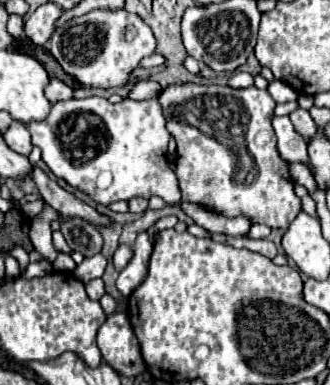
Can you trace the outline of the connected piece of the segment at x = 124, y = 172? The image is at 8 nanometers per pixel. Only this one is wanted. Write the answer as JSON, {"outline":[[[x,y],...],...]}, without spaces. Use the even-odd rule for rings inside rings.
{"outline":[[[103,97],[69,99],[53,103],[47,119],[27,123],[27,129],[31,131],[33,145],[41,149],[41,157],[51,173],[87,193],[95,203],[109,205],[121,199],[159,195],[167,205],[185,211],[187,217],[211,233],[245,237],[253,225],[247,215],[227,219],[225,215],[187,207],[187,203],[181,201],[179,181],[169,169],[167,159],[167,143],[171,135],[167,135],[165,115],[157,99],[123,99],[117,105],[111,105]]]}

